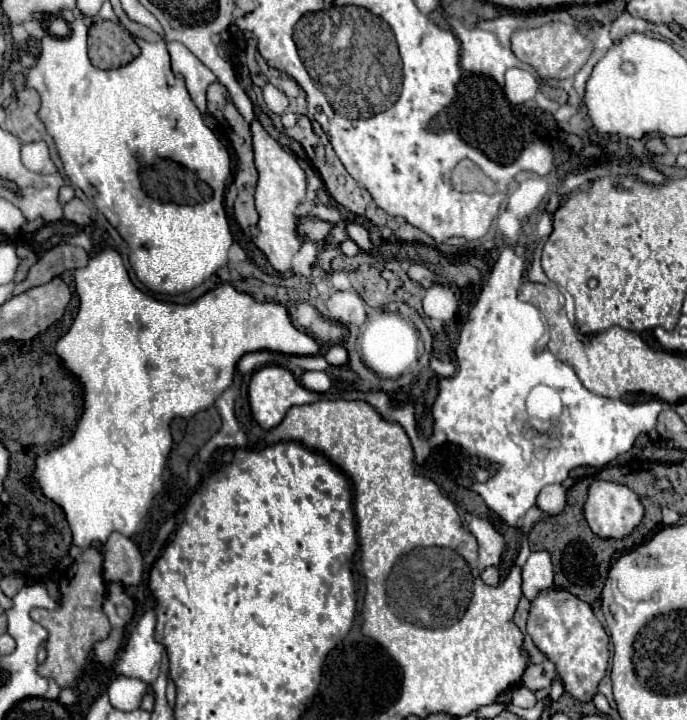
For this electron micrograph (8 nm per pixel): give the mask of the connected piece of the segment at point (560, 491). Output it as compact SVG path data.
M548 484L546 488L542 488L542 492L538 494L536 506L548 514L558 514L562 512L562 508L566 506L566 494L568 490L562 484Z

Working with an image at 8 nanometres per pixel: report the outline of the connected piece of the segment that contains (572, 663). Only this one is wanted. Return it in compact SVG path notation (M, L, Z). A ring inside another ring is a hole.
M550 588L532 602L528 616L528 634L556 666L558 674L564 680L564 690L582 702L592 700L596 686L604 678L608 666L608 634L594 616L592 606L584 600L578 600L566 590Z

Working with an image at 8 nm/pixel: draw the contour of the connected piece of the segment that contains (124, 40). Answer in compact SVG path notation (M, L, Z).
M98 20L88 30L88 56L96 68L118 68L140 54L134 38L116 22Z

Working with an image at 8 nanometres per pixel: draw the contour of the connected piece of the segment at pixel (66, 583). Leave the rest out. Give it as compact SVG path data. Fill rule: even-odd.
M102 544L88 546L72 562L72 568L66 572L64 580L60 582L60 592L62 592L60 608L54 612L32 612L32 618L36 618L36 622L40 622L50 632L46 642L48 658L44 660L44 664L40 664L40 676L56 680L60 688L74 688L78 684L78 678L88 662L92 646L108 638L110 634L110 622L102 612L102 600L106 596L102 562L104 562Z

